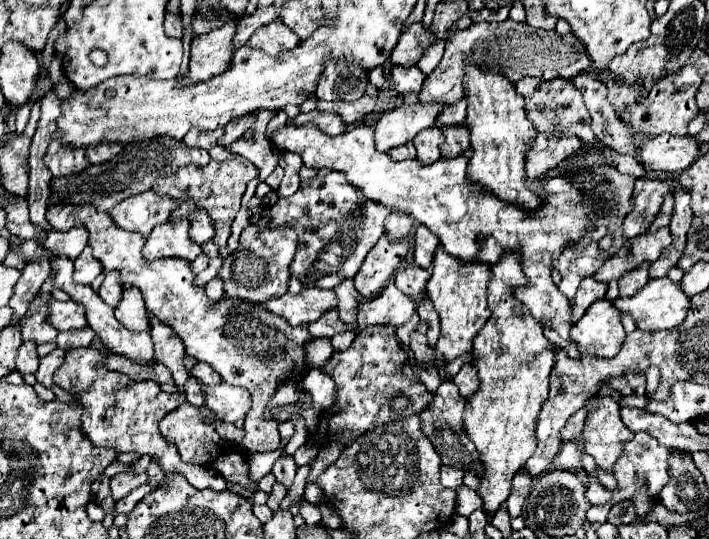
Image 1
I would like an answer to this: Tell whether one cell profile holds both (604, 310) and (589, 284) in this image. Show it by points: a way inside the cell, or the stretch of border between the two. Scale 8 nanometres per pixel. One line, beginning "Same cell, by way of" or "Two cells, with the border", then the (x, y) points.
Two cells, with the border (572, 325), (575, 325), (584, 316), (584, 313), (586, 313), (586, 311), (592, 306), (592, 303), (595, 303), (596, 301), (605, 298)

